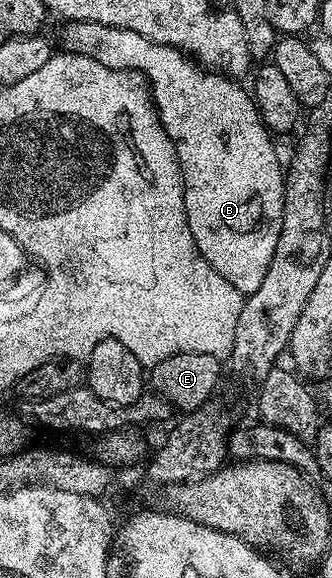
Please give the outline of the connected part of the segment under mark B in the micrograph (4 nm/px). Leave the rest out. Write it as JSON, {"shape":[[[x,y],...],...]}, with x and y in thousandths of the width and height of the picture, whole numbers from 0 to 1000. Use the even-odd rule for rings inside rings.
{"shape":[[[220,36],[196,45],[187,74],[202,90],[277,99],[325,119],[413,123],[440,131],[476,206],[530,258],[548,294],[560,381],[566,396],[578,396],[590,431],[602,431],[614,452],[627,452],[627,458],[639,458],[639,465],[651,465],[651,472],[663,472],[663,479],[729,512],[768,507],[792,491],[843,412],[855,282],[837,277],[837,261],[813,242],[822,240],[816,228],[789,215],[756,159],[744,152],[738,157],[717,145],[726,142],[678,126],[627,126],[623,118],[533,81],[464,74],[446,64],[422,64],[422,57],[398,57],[398,50]]]}

